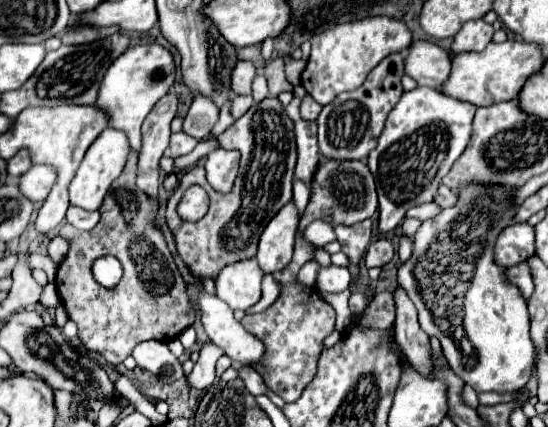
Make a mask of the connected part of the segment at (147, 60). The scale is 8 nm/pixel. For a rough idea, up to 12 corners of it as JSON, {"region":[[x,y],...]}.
{"region":[[130,47],[110,65],[96,105],[138,154],[142,121],[170,91],[174,55]]}

